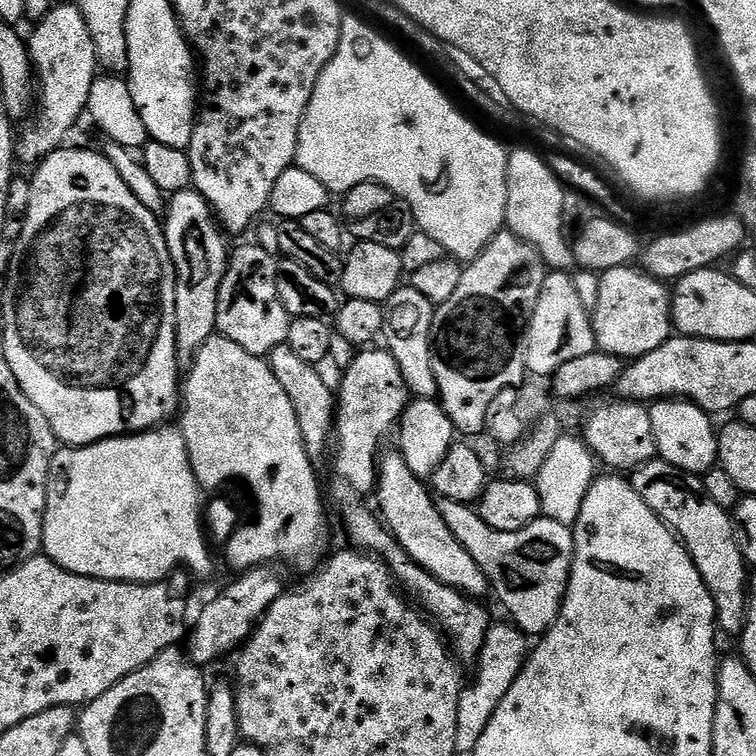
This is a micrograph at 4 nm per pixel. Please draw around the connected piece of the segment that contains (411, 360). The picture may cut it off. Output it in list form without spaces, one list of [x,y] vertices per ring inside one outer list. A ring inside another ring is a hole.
[[[410,286],[397,288],[390,298],[384,301],[384,330],[382,344],[398,362],[402,378],[413,397],[431,400],[437,395],[434,366],[432,365],[432,323],[436,317],[434,305],[425,296],[418,294]]]

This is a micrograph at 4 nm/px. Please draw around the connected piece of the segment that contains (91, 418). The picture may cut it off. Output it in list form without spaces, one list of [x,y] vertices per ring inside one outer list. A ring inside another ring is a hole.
[[[68,147],[57,148],[35,165],[33,172],[36,173],[31,173],[30,206],[24,215],[22,234],[6,273],[8,285],[4,288],[2,304],[6,314],[6,330],[2,338],[6,342],[6,362],[10,362],[14,378],[18,378],[18,386],[26,398],[30,398],[30,402],[42,410],[42,418],[50,422],[50,430],[57,441],[69,448],[85,448],[87,444],[109,440],[112,436],[146,432],[150,428],[167,425],[171,421],[168,419],[177,415],[182,404],[182,365],[176,356],[176,271],[157,213],[146,210],[146,206],[142,206],[142,202],[130,194],[130,186],[122,182],[118,170],[114,170],[103,151],[91,152],[88,148]]]

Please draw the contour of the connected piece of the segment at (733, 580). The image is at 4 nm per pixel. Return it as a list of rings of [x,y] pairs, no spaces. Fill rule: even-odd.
[[[659,458],[637,468],[635,472],[631,473],[630,482],[636,493],[642,498],[642,502],[646,502],[646,506],[650,506],[650,510],[654,510],[654,514],[658,514],[660,521],[668,525],[679,536],[680,541],[684,544],[684,549],[690,554],[694,566],[698,566],[698,574],[702,574],[702,582],[706,582],[706,586],[714,598],[719,631],[723,635],[725,632],[732,638],[739,637],[748,617],[748,593],[750,591],[748,572],[750,572],[750,565],[742,558],[742,550],[738,550],[730,513],[722,510],[722,506],[717,506],[714,503],[714,498],[710,498],[710,494],[706,494],[706,486],[699,475],[678,470],[678,466],[670,466],[670,462]]]

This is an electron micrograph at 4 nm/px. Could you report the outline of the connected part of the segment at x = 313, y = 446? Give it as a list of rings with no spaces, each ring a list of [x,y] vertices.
[[[285,342],[278,345],[270,353],[270,363],[274,378],[282,382],[282,390],[286,390],[286,398],[294,405],[294,414],[298,414],[298,430],[302,430],[302,442],[306,446],[306,454],[314,462],[319,461],[319,456],[324,451],[329,451],[330,441],[334,436],[334,413],[337,397],[334,388],[324,381],[321,369],[315,364],[302,362],[294,350]]]

